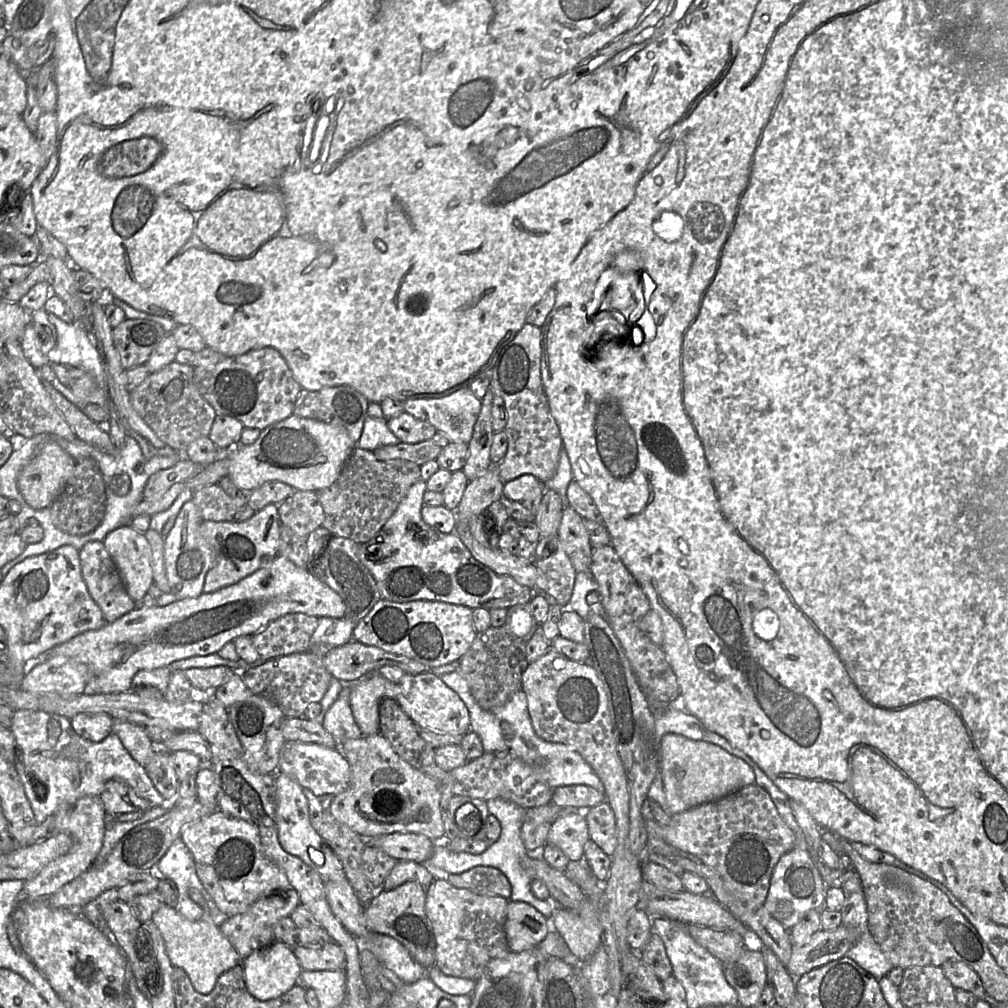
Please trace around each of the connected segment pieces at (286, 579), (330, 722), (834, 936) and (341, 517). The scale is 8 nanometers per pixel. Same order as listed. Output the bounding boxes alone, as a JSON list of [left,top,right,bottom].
[[36,555,345,694],[322,684,363,745],[788,925,859,979],[314,444,420,544]]

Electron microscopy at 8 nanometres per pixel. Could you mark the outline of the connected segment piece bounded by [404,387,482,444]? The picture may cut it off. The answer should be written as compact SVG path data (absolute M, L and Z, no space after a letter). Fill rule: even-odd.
M469 387L442 398L411 398L404 401L404 411L432 424L449 442L468 444L482 408Z

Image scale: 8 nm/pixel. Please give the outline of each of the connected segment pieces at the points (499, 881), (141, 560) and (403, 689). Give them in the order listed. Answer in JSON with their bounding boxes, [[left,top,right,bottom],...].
[[448,866,512,899],[103,525,154,601],[395,672,471,736]]

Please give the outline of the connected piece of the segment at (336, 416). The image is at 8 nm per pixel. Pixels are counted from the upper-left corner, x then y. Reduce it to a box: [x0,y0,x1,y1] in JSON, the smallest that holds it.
[293,386,369,443]

